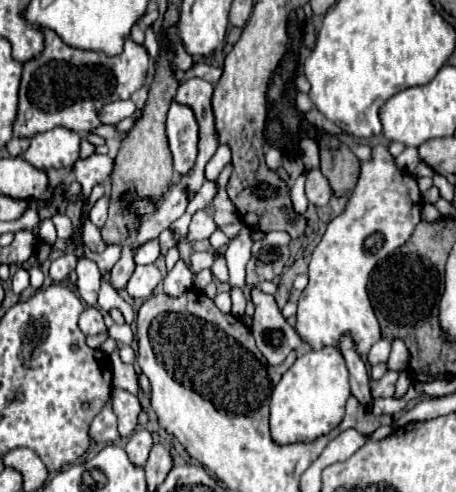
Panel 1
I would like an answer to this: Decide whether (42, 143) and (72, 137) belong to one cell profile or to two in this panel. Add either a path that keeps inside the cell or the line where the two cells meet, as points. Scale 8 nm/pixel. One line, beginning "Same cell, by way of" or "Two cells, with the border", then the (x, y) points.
Same cell, by way of (56, 151)

